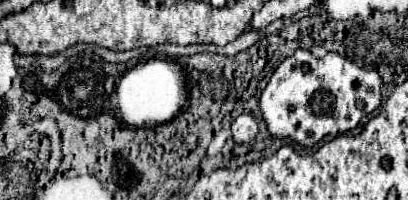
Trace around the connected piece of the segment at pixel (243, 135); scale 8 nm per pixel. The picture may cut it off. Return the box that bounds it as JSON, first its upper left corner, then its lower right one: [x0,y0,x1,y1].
[232,114,258,144]

